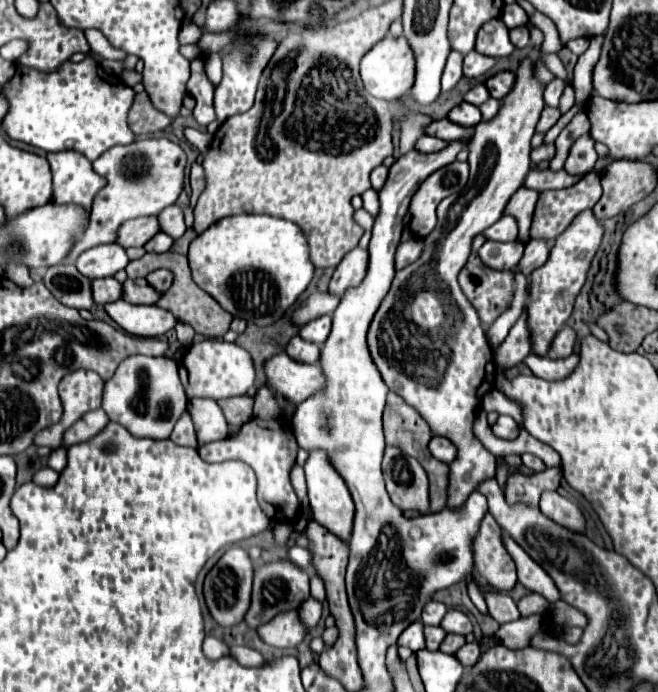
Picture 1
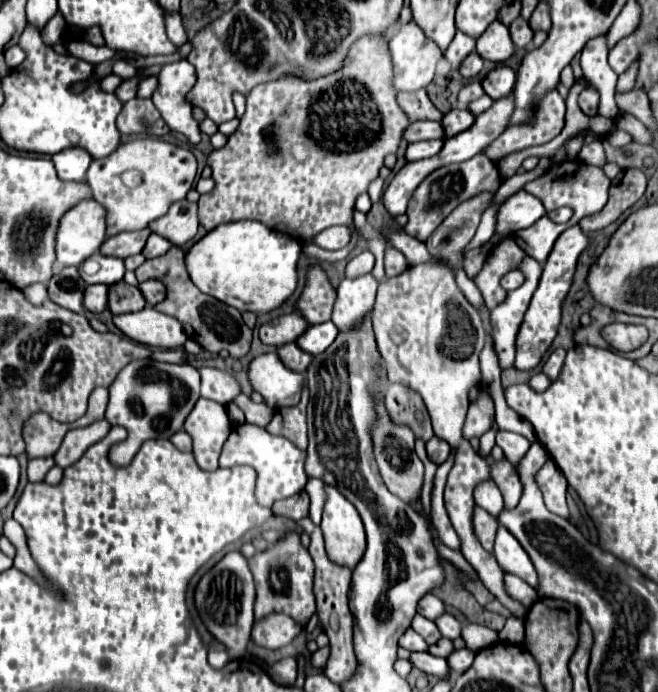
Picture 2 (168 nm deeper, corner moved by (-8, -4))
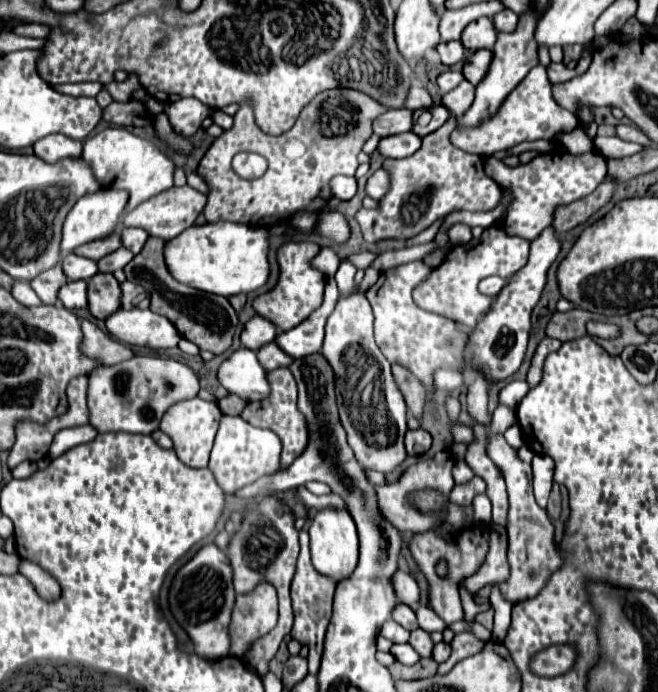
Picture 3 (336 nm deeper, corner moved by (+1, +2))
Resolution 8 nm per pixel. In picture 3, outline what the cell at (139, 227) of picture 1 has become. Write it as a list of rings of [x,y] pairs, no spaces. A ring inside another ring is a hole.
[[[115,232],[115,234],[111,234],[109,238],[83,244],[83,246],[75,248],[73,252],[75,252],[77,256],[87,256],[87,258],[91,258],[91,260],[101,260],[103,256],[115,252],[117,248],[121,248],[121,238],[119,238],[119,234]]]

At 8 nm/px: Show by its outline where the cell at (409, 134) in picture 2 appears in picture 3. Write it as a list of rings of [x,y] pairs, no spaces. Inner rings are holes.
[[[399,108],[399,110],[387,110],[385,114],[381,114],[373,124],[373,132],[385,138],[385,136],[409,132],[411,126],[413,126],[413,112],[407,108]]]

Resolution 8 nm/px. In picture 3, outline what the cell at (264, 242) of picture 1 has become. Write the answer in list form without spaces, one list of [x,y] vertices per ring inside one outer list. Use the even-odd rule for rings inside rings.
[[[215,222],[215,224],[205,224],[205,226],[191,226],[183,230],[179,236],[171,238],[165,242],[165,264],[179,280],[181,284],[187,284],[191,288],[199,288],[203,292],[219,294],[219,296],[233,296],[233,294],[247,294],[251,290],[261,288],[267,282],[269,276],[269,262],[267,262],[267,252],[269,252],[269,240],[267,240],[267,230],[265,228],[255,228],[247,224],[235,224],[235,222]]]

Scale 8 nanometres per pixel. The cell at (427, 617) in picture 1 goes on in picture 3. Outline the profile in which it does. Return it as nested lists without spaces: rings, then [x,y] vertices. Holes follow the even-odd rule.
[[[399,570],[395,572],[393,576],[393,588],[395,588],[395,596],[399,602],[403,604],[415,604],[419,602],[419,588],[417,588],[417,582],[413,580],[411,574]]]

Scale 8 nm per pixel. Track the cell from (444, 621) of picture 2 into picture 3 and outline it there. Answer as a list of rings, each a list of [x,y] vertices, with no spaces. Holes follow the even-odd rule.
[[[419,606],[415,614],[417,614],[417,624],[421,630],[425,632],[443,632],[445,630],[445,622],[429,606]]]

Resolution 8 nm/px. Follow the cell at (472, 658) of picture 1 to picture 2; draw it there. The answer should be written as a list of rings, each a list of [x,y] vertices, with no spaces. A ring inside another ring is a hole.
[[[462,648],[462,650],[454,650],[448,656],[448,664],[454,674],[464,674],[472,666],[474,658],[476,658],[476,652],[472,652],[470,648]]]

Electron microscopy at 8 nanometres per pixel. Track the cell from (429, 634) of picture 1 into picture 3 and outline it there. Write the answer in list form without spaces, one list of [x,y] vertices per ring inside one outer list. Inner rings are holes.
[[[403,602],[397,604],[397,608],[395,608],[395,612],[393,612],[393,620],[395,620],[397,624],[401,624],[403,628],[407,628],[409,632],[415,630],[415,628],[419,628],[419,626],[417,626],[415,612],[413,612],[409,606],[405,606]]]

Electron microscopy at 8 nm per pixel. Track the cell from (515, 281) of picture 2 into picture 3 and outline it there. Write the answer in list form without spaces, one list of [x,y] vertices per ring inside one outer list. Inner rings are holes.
[[[489,276],[489,278],[485,278],[485,280],[479,282],[479,292],[481,292],[481,294],[487,294],[487,296],[497,296],[499,290],[501,290],[505,284],[507,284],[507,282],[505,282],[503,278],[499,278],[499,276]]]

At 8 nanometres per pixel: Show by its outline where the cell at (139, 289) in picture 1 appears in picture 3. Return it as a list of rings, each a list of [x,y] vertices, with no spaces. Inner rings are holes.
[[[95,274],[87,282],[87,302],[89,302],[89,312],[97,320],[105,320],[113,312],[117,312],[121,304],[121,290],[115,276]]]

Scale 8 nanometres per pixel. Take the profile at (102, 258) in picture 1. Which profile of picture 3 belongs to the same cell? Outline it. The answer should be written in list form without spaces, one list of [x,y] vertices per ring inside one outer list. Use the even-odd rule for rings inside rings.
[[[69,254],[63,258],[63,272],[67,276],[67,280],[89,280],[93,278],[99,270],[97,270],[97,262],[77,256],[77,254]]]

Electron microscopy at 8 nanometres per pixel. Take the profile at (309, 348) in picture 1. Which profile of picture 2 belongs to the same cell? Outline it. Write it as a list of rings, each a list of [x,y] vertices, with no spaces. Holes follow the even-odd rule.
[[[296,342],[280,346],[280,348],[278,348],[278,356],[280,356],[280,360],[282,360],[290,370],[296,370],[296,372],[306,372],[308,362],[312,362],[312,354],[308,356],[302,348],[298,348]]]

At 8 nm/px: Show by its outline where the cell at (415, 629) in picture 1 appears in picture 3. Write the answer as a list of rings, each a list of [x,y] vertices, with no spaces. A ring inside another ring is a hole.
[[[387,620],[383,624],[381,636],[385,636],[391,642],[407,642],[409,640],[409,632],[403,626],[399,626],[395,620]]]

